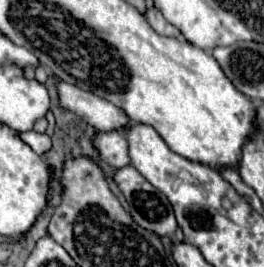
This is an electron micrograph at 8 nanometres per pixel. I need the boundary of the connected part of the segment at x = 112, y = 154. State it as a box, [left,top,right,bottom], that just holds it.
[94,132,130,168]

